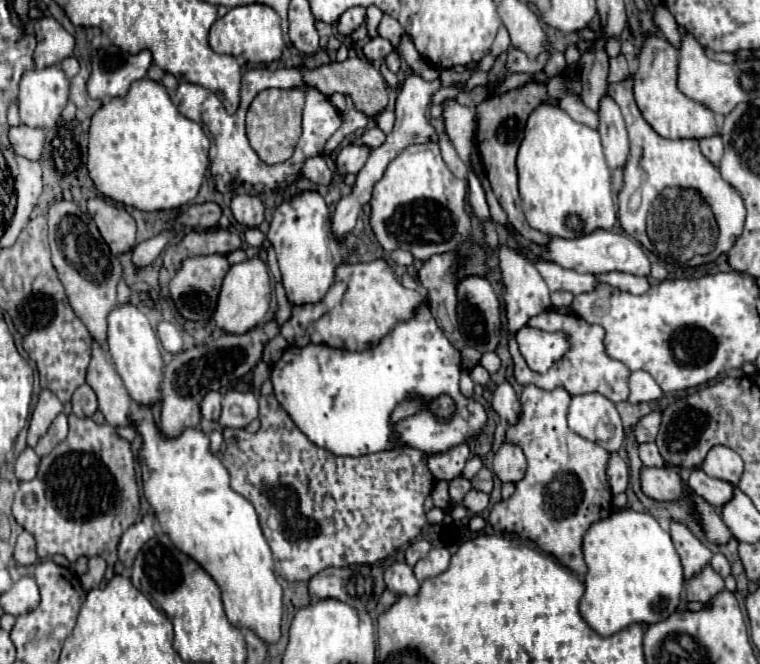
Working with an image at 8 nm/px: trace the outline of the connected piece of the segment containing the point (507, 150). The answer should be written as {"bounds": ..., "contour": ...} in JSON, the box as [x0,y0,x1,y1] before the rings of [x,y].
{"bounds":[475,83,553,247],"contour":[[[527,83],[519,89],[507,91],[503,95],[491,95],[485,101],[481,101],[475,109],[477,113],[477,151],[481,155],[483,161],[483,169],[485,175],[491,183],[491,189],[495,193],[495,197],[499,199],[503,211],[507,213],[509,223],[529,241],[547,247],[549,243],[549,235],[535,231],[529,227],[529,223],[525,221],[523,209],[521,209],[521,197],[517,191],[517,169],[515,169],[515,157],[517,157],[517,149],[523,141],[523,129],[527,123],[527,117],[531,115],[531,111],[541,103],[541,101],[553,101],[547,95],[547,87],[545,85],[537,85],[537,83]]]}

